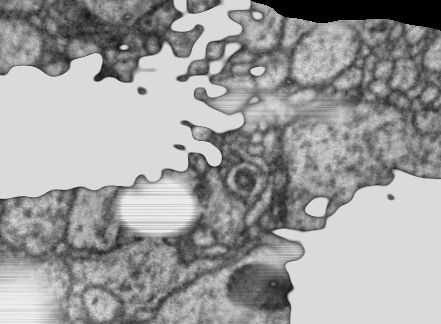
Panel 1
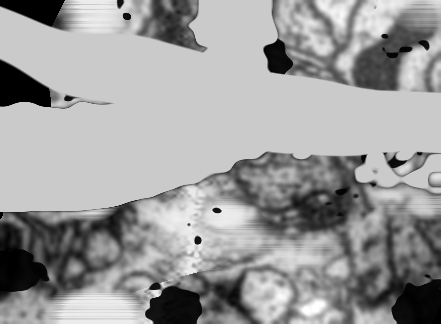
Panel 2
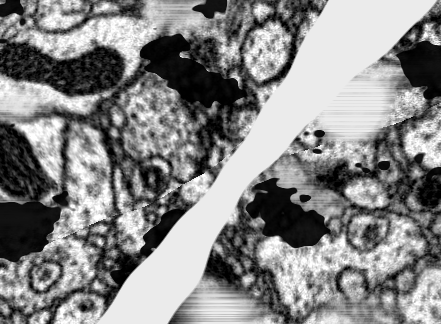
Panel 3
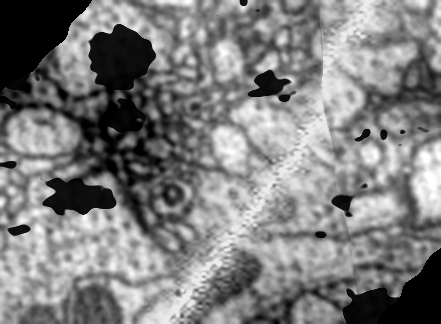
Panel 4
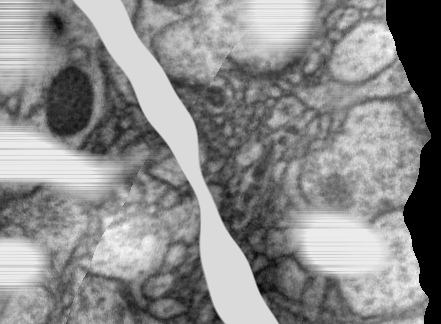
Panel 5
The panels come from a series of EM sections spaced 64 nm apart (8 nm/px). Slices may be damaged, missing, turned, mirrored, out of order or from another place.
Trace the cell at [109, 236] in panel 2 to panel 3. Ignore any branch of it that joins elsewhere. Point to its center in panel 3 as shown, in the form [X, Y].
[352, 285]

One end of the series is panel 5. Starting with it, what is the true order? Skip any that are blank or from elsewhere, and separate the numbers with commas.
5, 1, 4, 2, 3

